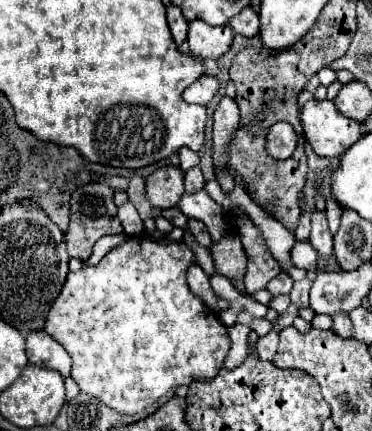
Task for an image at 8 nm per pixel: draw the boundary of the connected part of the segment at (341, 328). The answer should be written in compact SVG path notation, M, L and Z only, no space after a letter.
M336 314L332 316L334 318L334 332L342 338L352 338L352 322L348 316L344 314Z

